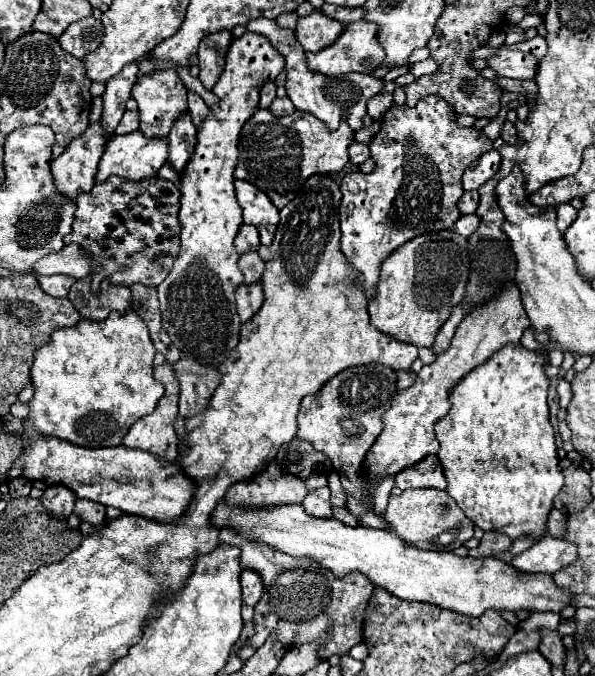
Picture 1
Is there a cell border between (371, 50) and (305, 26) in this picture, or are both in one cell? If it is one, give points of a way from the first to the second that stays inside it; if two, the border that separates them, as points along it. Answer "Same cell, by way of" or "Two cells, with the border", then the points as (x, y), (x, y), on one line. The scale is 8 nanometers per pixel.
Two cells, with the border (305, 51), (318, 52), (318, 50), (333, 44), (344, 31), (344, 25)

